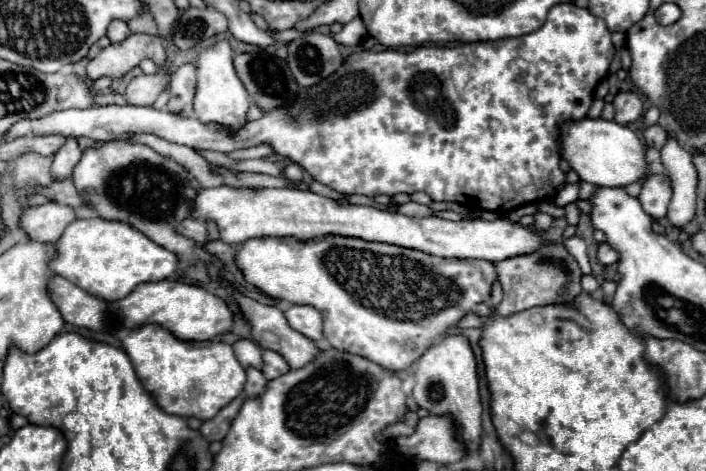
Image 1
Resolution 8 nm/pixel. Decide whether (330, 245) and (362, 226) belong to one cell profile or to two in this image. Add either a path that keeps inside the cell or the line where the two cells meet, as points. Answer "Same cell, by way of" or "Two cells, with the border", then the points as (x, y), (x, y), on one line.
Two cells, with the border (277, 238), (295, 237), (298, 241), (311, 241), (326, 235), (337, 235), (340, 237), (363, 239), (369, 242), (389, 243), (412, 249)

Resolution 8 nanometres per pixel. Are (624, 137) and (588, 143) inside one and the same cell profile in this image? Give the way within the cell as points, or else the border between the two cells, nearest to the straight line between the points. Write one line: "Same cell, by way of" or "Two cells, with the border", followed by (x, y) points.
Same cell, by way of (606, 143)

